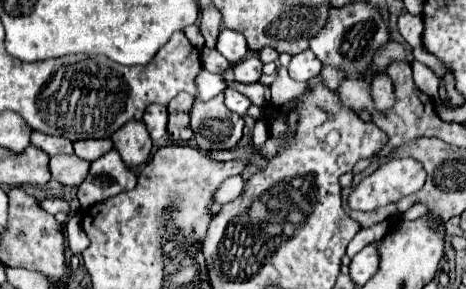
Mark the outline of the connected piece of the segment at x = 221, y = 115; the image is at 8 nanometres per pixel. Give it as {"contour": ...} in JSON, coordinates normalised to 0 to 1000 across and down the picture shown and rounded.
{"contour":[[[472,322],[442,356],[416,349],[408,377],[408,439],[425,516],[502,516],[519,481],[524,412],[481,363],[481,329]]]}

